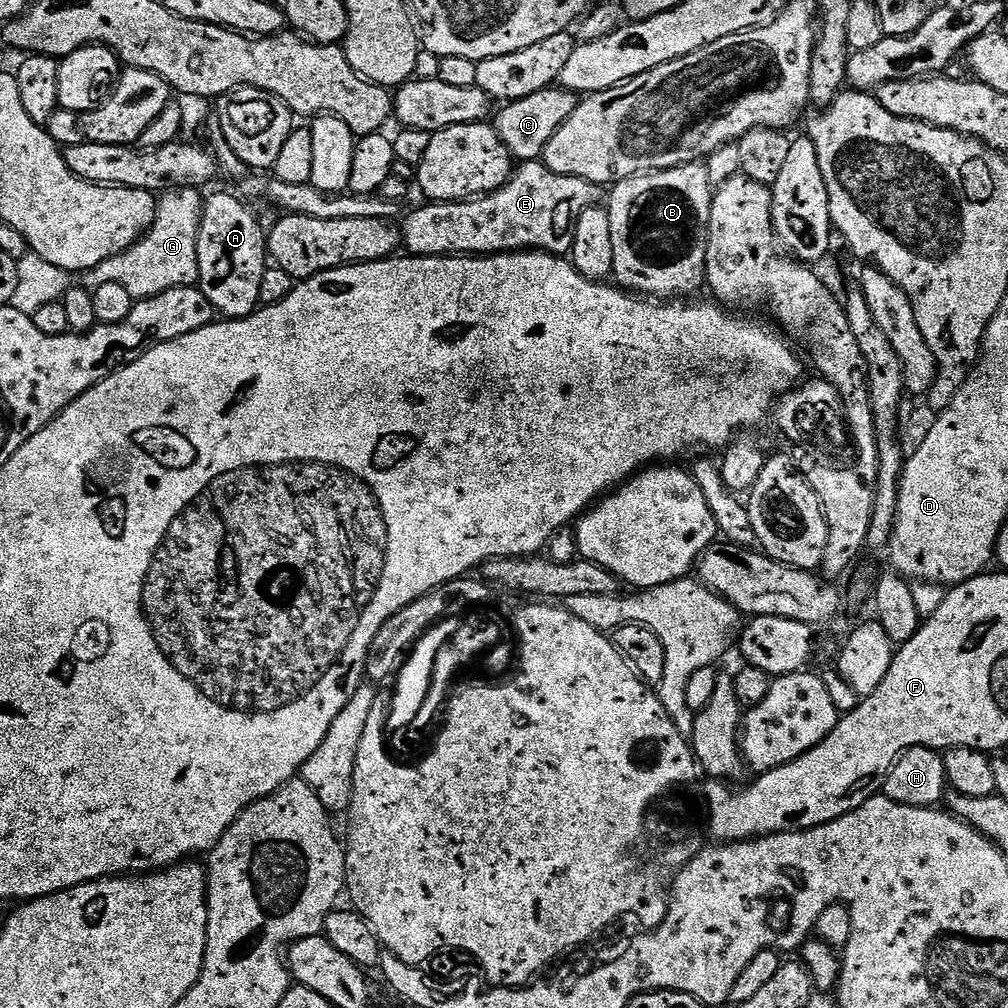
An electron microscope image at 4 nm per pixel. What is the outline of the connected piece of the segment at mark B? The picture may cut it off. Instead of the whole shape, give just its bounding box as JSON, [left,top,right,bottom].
[606,163,714,302]

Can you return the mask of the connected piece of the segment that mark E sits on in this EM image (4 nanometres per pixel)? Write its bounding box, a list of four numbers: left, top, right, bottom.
[402,160,602,257]

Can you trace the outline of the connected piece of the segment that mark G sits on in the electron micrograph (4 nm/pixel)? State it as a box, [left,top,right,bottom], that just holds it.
[86,188,204,301]

